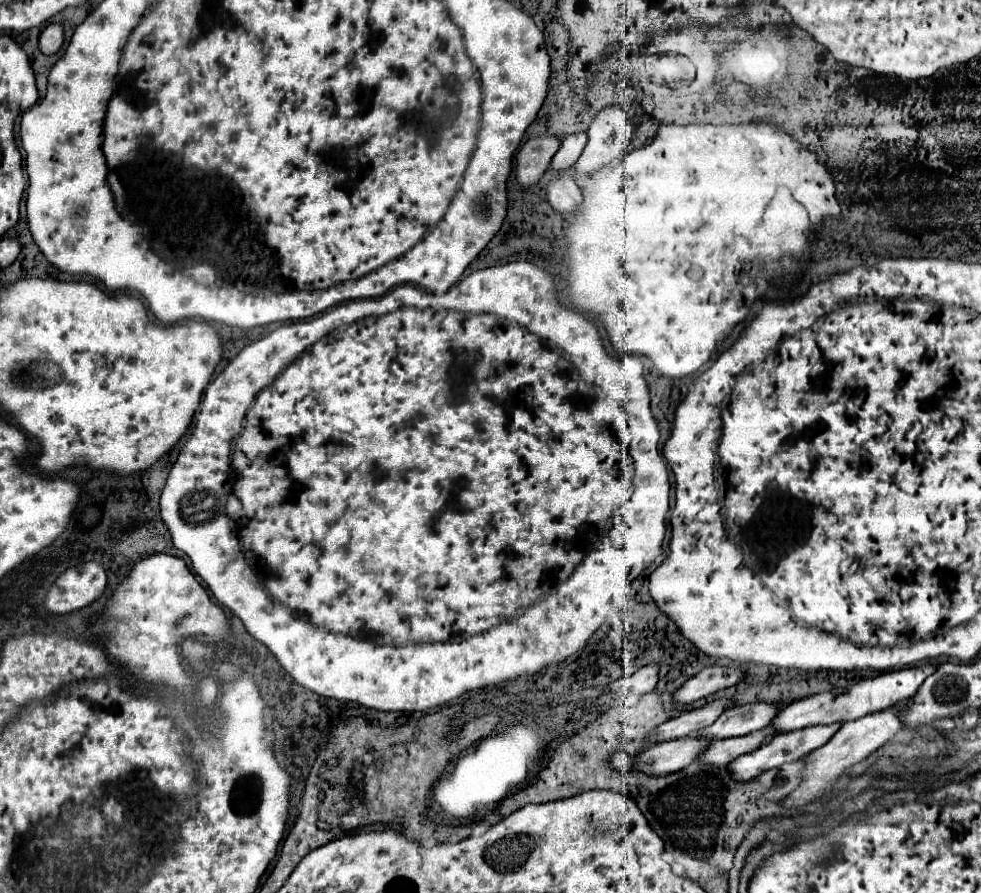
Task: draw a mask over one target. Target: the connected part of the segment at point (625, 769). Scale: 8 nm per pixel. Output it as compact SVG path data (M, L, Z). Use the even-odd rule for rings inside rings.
M617 753L613 759L611 759L613 767L619 769L621 773L629 773L631 771L631 757L627 753Z

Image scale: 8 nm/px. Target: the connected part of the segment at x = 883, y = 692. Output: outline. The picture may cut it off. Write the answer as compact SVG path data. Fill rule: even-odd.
M925 663L925 665L919 665L919 667L909 667L909 669L899 669L899 671L885 671L885 673L879 673L875 677L861 679L859 683L849 685L849 687L833 687L831 691L811 695L811 697L793 701L791 705L783 707L779 711L779 715L773 719L773 725L779 731L785 733L785 731L801 729L801 727L807 727L807 725L853 721L853 719L859 719L863 715L889 709L889 707L893 707L897 703L901 703L903 699L909 699L911 695L915 695L915 691L919 691L923 681L929 675L933 675L935 669L937 669L937 663Z

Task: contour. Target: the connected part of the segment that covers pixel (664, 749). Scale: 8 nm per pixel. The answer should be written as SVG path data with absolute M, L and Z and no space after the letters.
M699 735L655 743L633 759L633 767L653 775L675 773L691 765L703 747L707 747L707 739L699 739Z

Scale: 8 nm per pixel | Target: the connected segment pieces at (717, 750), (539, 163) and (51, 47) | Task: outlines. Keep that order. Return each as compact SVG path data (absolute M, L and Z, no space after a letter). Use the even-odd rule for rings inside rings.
M767 725L763 731L753 731L751 735L743 735L739 739L715 739L715 743L709 745L709 749L699 757L699 761L707 763L707 765L715 765L715 767L727 765L727 763L735 761L737 757L759 749L775 733L779 733L779 731L771 731L771 725Z
M541 135L525 141L517 153L517 181L523 187L535 185L547 171L559 145L561 139L557 135Z
M49 23L39 35L39 47L45 55L53 55L63 45L63 27L59 23Z

